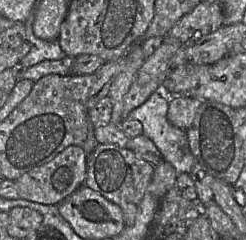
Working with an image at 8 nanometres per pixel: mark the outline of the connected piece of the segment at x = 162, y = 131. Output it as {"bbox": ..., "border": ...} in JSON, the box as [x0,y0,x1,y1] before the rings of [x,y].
{"bbox":[128,89,196,174],"border":[[[158,89],[149,99],[128,115],[142,124],[143,135],[160,151],[178,174],[190,173],[196,159],[190,152],[186,130],[172,125],[167,119],[169,97]]]}

